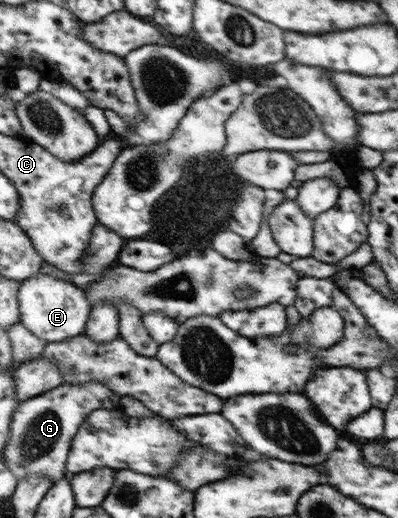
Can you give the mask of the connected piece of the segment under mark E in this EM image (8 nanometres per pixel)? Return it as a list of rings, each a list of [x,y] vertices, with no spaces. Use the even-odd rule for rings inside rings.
[[[41,274],[20,282],[18,289],[19,322],[32,335],[46,340],[46,343],[68,340],[81,336],[88,328],[92,316],[92,303],[86,291],[74,286],[72,282],[58,279],[52,275]]]

